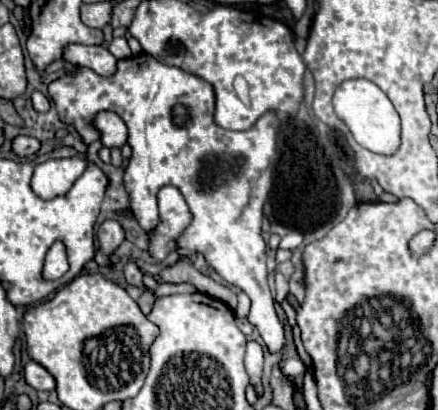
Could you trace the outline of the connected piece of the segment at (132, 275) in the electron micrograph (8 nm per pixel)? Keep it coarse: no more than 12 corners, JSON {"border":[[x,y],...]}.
{"border":[[126,263],[124,277],[132,287],[144,287],[142,273],[134,263]]}

